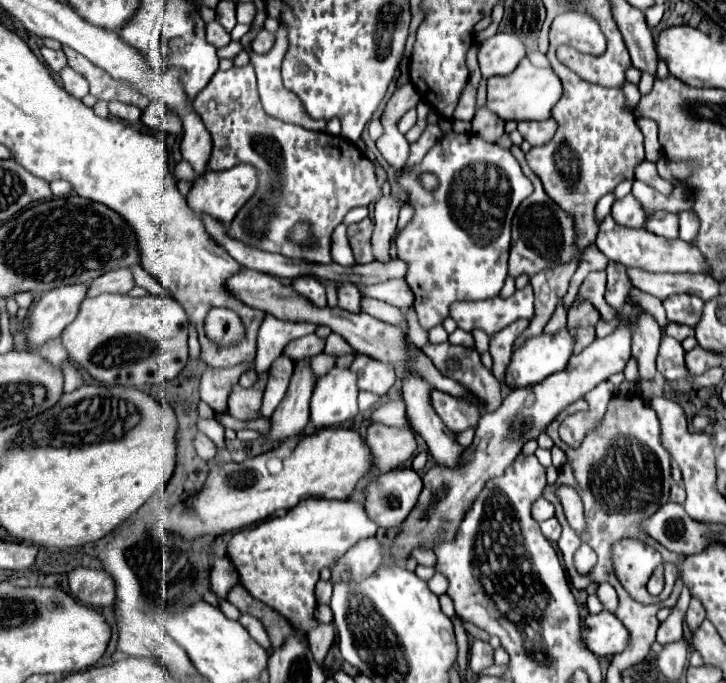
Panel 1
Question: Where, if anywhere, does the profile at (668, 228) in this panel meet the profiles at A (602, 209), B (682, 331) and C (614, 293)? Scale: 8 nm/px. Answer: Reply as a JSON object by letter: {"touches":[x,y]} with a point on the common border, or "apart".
{"A":"apart","B":"apart","C":"apart"}

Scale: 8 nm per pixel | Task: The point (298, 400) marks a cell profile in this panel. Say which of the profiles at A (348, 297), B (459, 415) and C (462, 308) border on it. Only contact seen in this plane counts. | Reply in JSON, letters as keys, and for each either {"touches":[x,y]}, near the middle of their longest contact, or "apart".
{"A":"apart","B":"apart","C":"apart"}

